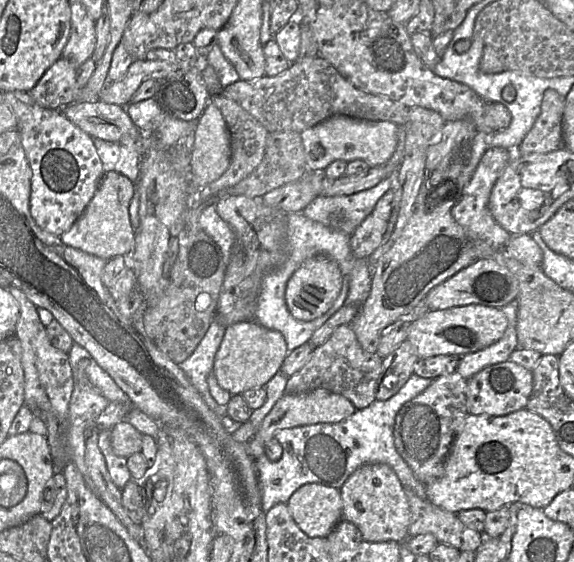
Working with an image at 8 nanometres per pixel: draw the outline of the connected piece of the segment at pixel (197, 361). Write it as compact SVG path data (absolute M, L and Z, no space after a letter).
M215 316L193 353L178 364L208 407L221 418L225 416L225 407L220 406L212 398L207 378L212 372L215 355L225 332L226 326Z

